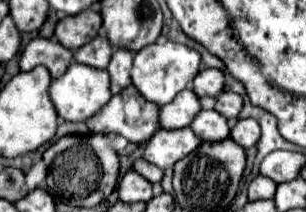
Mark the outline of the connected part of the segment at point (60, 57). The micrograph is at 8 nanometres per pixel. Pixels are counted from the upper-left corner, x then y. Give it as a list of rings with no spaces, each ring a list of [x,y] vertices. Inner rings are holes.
[[[43,37],[33,39],[25,47],[21,61],[19,61],[21,71],[31,71],[37,65],[45,65],[51,71],[53,79],[61,77],[71,63],[73,63],[73,53],[67,47],[59,45],[59,41],[43,39]]]

